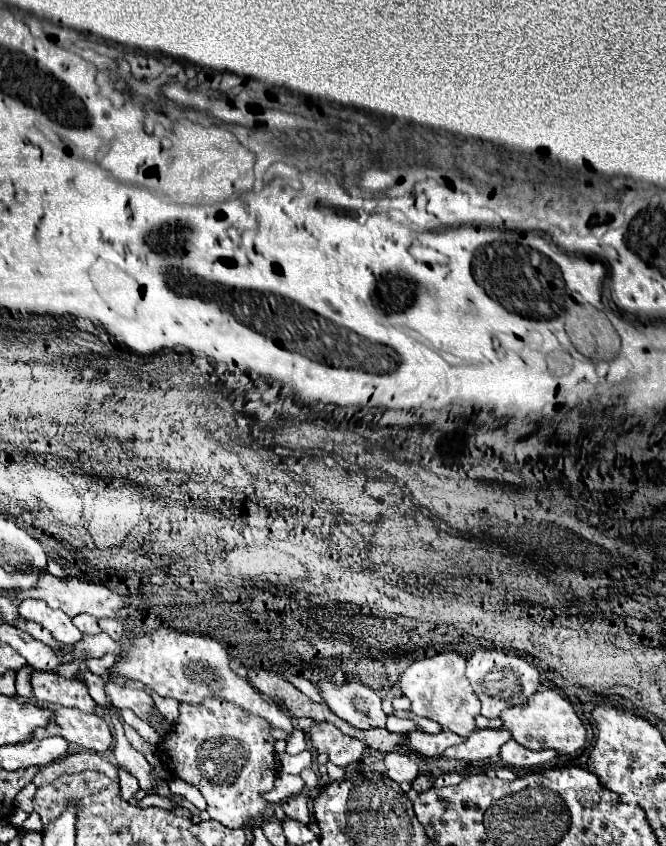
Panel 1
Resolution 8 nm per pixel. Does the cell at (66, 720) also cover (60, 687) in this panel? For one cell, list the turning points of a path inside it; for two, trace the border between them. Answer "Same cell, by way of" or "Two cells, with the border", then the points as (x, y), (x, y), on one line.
Two cells, with the border (48, 704), (54, 704), (58, 707), (74, 708), (80, 710), (81, 712), (85, 712), (85, 714), (95, 713)

